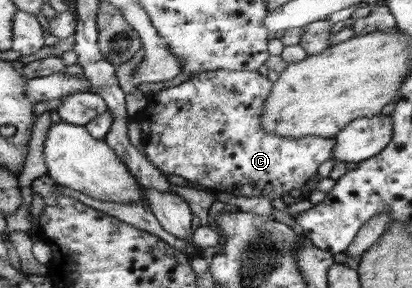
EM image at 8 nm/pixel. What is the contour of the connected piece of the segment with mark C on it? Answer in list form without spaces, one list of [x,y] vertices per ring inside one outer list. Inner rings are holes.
[[[216,69],[215,71],[205,71],[191,77],[185,82],[170,87],[159,92],[150,92],[147,95],[147,105],[141,111],[137,112],[132,118],[139,124],[141,134],[143,134],[142,153],[147,156],[147,160],[156,166],[165,176],[182,177],[189,182],[194,182],[203,186],[203,188],[215,190],[217,192],[231,193],[235,197],[265,197],[270,201],[274,199],[283,199],[285,193],[291,193],[293,189],[301,190],[305,182],[309,182],[311,177],[317,175],[317,167],[333,157],[333,148],[335,148],[335,138],[325,137],[301,137],[299,139],[277,137],[271,133],[265,133],[262,128],[262,120],[265,112],[266,99],[272,93],[272,80],[268,76],[263,76],[257,71],[229,71],[225,69]]]

